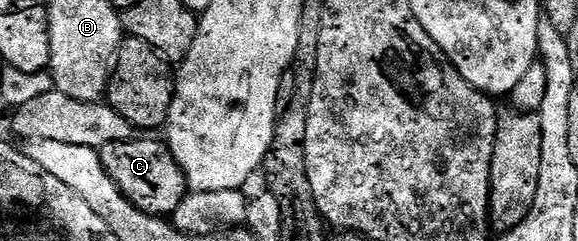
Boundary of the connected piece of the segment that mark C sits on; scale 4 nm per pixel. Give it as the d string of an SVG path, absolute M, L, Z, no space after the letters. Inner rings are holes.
M161 140L158 141L121 141L108 143L98 150L98 157L108 176L116 183L116 187L140 211L153 217L165 218L180 207L180 203L188 196L188 186L184 171L170 154L170 148Z

